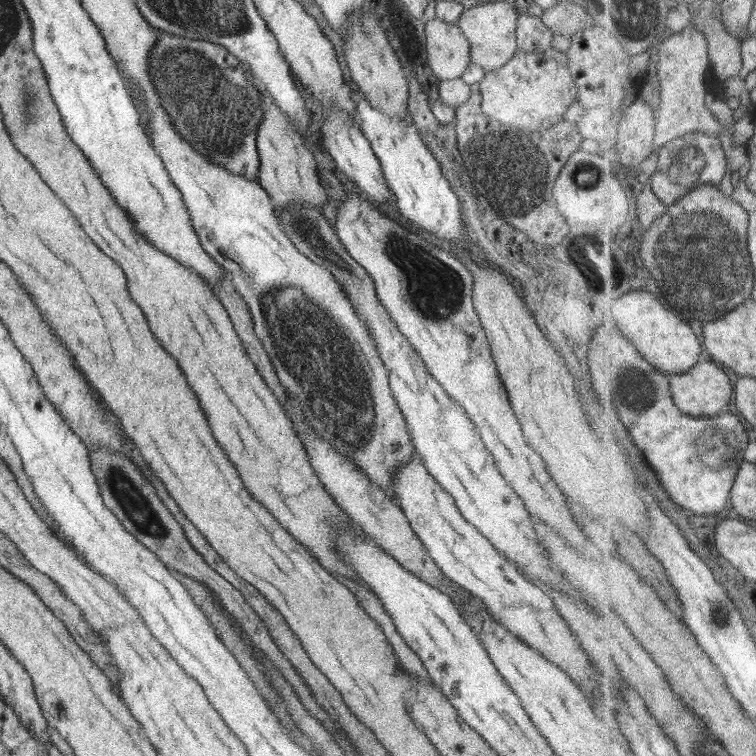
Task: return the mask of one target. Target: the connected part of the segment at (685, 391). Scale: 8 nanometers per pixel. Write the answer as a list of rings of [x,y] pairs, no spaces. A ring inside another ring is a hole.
[[[710,360],[698,364],[692,372],[676,374],[671,382],[678,406],[697,417],[720,415],[734,400],[732,376]]]

